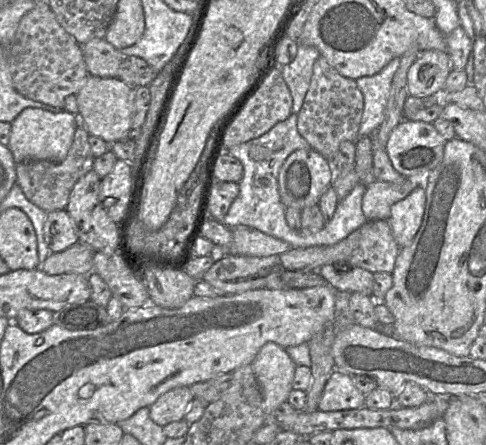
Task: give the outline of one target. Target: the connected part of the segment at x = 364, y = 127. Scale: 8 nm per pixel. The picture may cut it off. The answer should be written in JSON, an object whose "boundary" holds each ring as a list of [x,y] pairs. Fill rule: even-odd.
{"boundary":[[[396,57],[380,72],[355,80],[364,97],[364,110],[357,141],[364,136],[370,136],[382,124],[392,81],[399,66],[400,57]]]}

